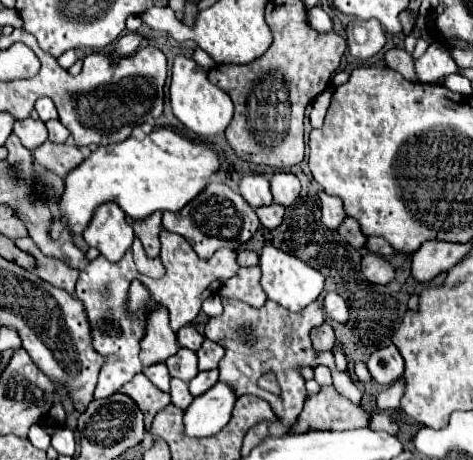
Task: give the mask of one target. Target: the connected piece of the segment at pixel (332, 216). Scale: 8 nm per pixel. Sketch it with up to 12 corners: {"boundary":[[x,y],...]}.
{"boundary":[[325,194],[321,198],[321,220],[337,230],[347,218],[343,200]]}

